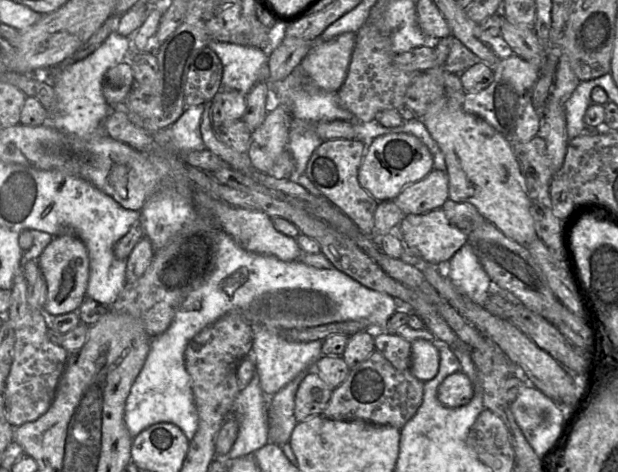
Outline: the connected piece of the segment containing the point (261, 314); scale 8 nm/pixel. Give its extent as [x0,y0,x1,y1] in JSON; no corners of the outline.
[124,226,397,441]

